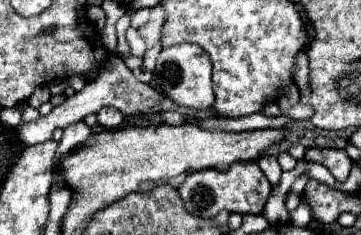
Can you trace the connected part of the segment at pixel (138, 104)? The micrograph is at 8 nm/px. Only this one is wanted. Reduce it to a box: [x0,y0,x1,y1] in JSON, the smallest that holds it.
[17,54,163,146]

